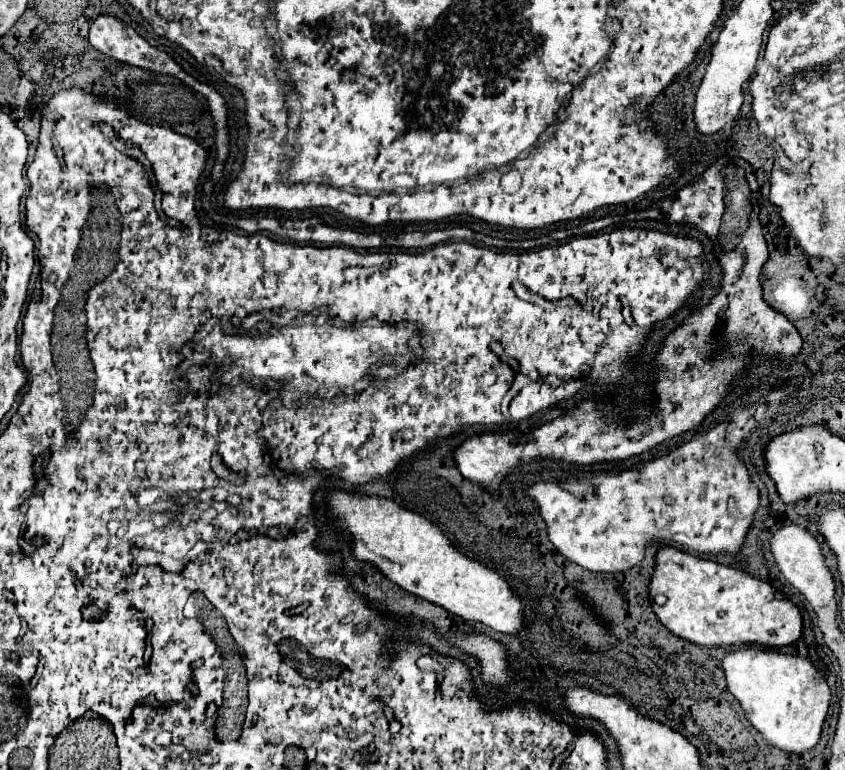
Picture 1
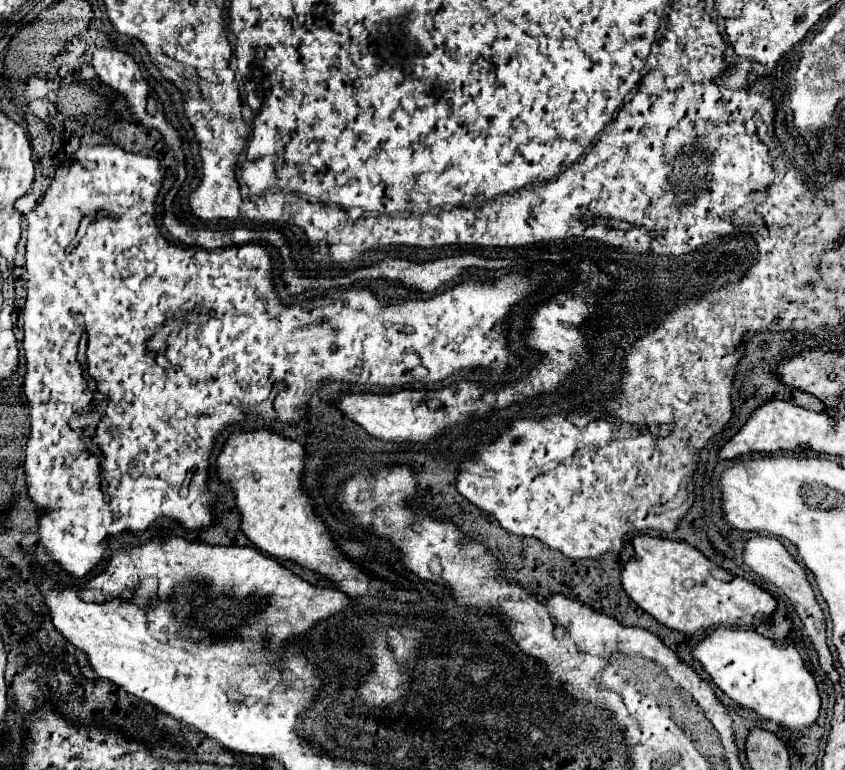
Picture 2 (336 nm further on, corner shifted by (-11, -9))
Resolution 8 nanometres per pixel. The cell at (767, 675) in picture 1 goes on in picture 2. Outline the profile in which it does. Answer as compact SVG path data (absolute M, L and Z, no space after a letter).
M717 627L695 645L685 641L691 657L711 675L715 685L735 703L757 711L761 717L785 725L789 729L803 729L817 721L821 697L813 675L805 669L799 651L783 641L767 639L747 629Z

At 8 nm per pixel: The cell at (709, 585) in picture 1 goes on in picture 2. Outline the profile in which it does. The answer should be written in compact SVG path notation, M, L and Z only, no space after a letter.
M637 535L631 539L635 555L623 565L621 571L621 585L625 593L651 617L655 617L659 623L663 623L669 629L677 629L685 635L693 635L701 629L709 627L747 627L747 625L757 625L759 619L757 615L761 613L763 617L769 617L775 611L775 599L759 589L757 585L741 579L741 577L731 577L731 579L719 579L715 571L721 571L713 561L709 561L699 549L691 547L685 541L673 541L673 539L663 539L663 537L651 537L651 535Z

